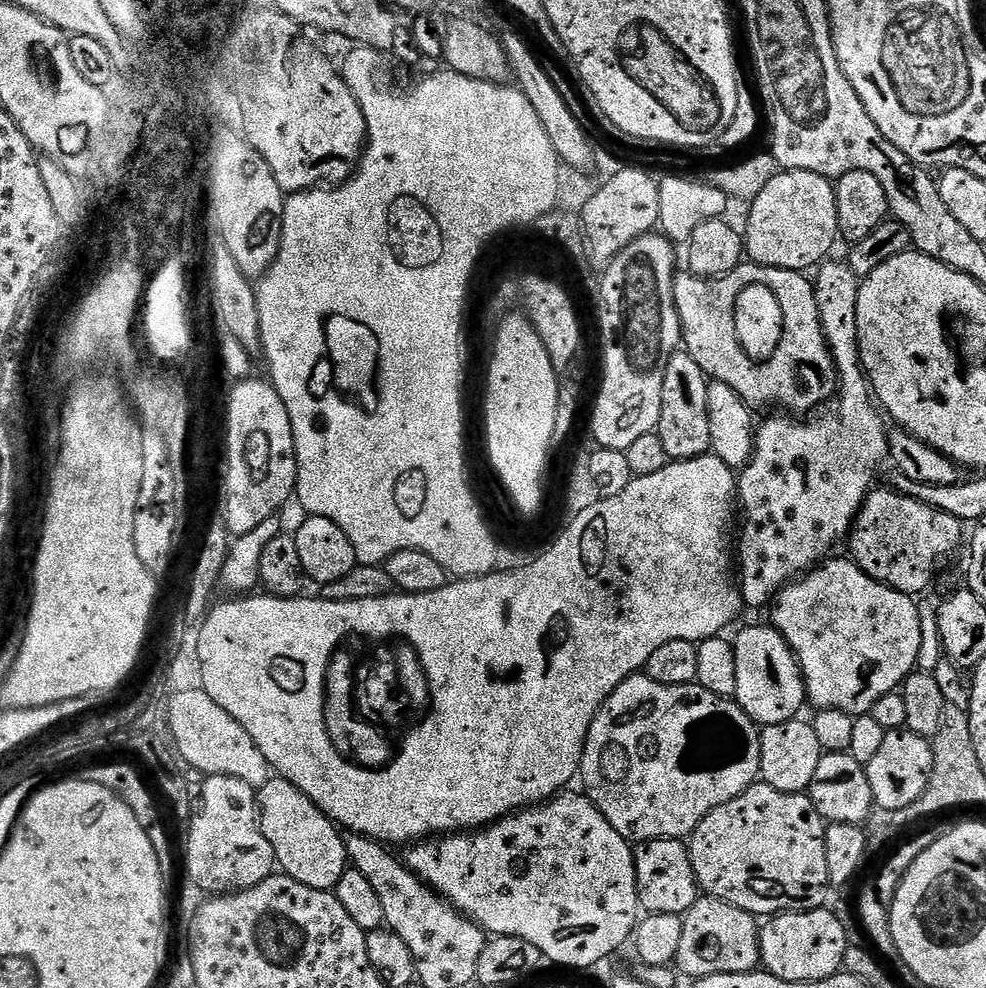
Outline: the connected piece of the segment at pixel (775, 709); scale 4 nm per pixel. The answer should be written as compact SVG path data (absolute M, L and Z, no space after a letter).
M744 628L732 640L738 686L735 701L758 726L797 719L806 708L806 689L800 663L776 628Z

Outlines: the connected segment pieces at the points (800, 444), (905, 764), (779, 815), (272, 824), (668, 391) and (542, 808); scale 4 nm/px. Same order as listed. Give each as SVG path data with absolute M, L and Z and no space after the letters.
M832 263L819 265L814 283L824 337L828 340L828 349L832 351L832 360L836 363L838 395L831 407L824 410L829 412L821 411L812 418L817 420L809 424L803 424L800 421L803 419L788 414L769 415L772 417L757 427L756 448L738 476L738 504L742 516L743 512L745 516L744 533L738 536L738 583L740 595L747 607L749 604L752 608L760 608L764 603L765 607L781 588L811 572L831 553L828 551L840 539L841 543L851 533L852 524L865 498L877 483L875 480L880 467L884 463L887 465L890 460L889 433L884 432L885 417L874 403L868 377L864 375L864 366L860 362L856 303L861 281L851 272L847 263Z
M907 730L884 732L879 739L882 747L866 765L872 802L877 809L886 812L902 810L906 806L918 802L918 798L922 798L922 794L930 782L930 774L934 766L932 745L925 737Z
M763 782L750 785L742 794L738 794L738 798L734 798L730 802L718 806L710 814L706 814L706 818L695 828L690 839L687 841L690 862L694 866L696 882L700 886L701 893L730 902L757 918L771 918L782 912L812 912L815 908L825 907L829 903L827 900L828 892L830 893L828 871L826 870L826 846L824 845L825 827L826 822L818 814L814 802L805 793L779 792L778 790L774 790L774 786Z
M270 778L259 788L256 807L260 830L273 846L279 871L314 890L335 889L349 863L344 836L333 820L302 790L279 778Z
M677 350L666 366L666 378L662 378L662 414L658 418L655 433L662 438L662 446L666 449L669 461L689 460L695 456L709 455L710 414L706 410L706 390L710 378L690 358L690 354Z
M572 791L557 794L543 804L517 810L510 816L503 816L495 824L489 824L483 830L476 830L471 834L444 834L439 838L429 838L417 843L407 849L409 852L406 866L439 896L453 904L459 912L463 912L474 923L479 924L485 933L492 936L526 938L526 942L531 942L533 946L538 946L538 950L542 950L545 961L552 963L553 960L564 968L592 968L595 964L602 963L607 956L614 955L627 940L629 943L633 939L636 925L642 916L642 909L636 885L636 857L633 845L624 840L622 834L618 834L618 830L610 826L610 822L606 822L604 815L597 810L594 802L588 799L587 795Z

